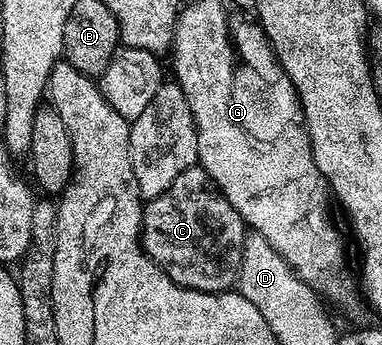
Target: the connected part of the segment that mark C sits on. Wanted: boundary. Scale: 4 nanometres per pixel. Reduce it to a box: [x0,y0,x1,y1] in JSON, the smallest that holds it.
[141,165,246,291]

